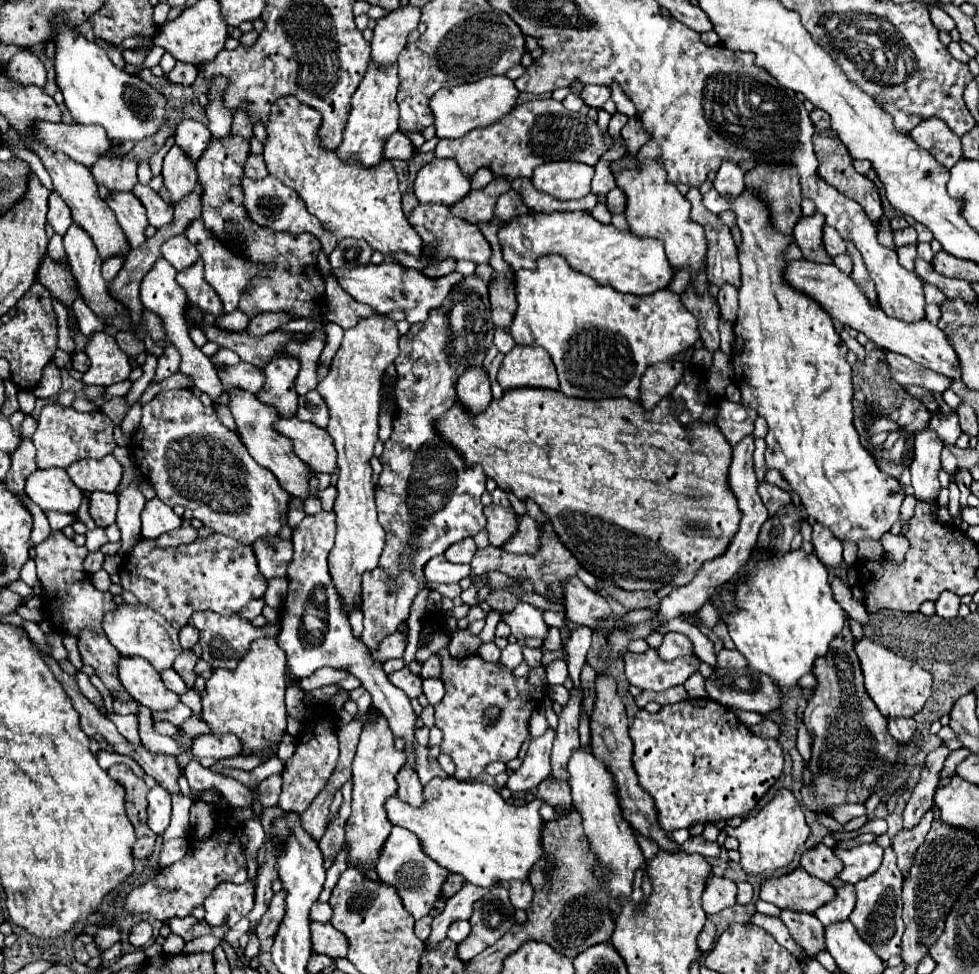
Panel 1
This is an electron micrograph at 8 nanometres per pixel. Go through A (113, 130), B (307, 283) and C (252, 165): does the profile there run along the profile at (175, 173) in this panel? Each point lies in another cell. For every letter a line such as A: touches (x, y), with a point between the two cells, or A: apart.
A: apart
B: touches (196, 172)
C: apart

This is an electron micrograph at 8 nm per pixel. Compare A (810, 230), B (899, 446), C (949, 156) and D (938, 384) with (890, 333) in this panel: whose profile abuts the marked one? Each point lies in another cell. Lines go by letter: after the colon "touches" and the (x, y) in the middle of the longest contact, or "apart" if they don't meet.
A: touches (817, 262)
B: touches (876, 345)
C: apart
D: touches (920, 364)

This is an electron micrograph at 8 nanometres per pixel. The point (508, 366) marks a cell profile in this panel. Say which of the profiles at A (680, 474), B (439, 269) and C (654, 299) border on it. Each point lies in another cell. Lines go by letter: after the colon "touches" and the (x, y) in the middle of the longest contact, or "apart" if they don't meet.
A: touches (532, 387)
B: apart
C: touches (549, 357)

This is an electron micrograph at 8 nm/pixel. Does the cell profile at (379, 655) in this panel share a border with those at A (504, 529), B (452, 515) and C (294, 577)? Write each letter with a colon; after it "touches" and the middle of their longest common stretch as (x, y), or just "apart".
A: apart
B: touches (382, 639)
C: touches (372, 657)

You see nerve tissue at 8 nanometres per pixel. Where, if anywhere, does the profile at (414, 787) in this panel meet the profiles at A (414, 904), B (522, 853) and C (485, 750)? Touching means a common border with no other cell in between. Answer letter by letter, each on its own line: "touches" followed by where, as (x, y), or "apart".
A: apart
B: touches (410, 803)
C: apart

